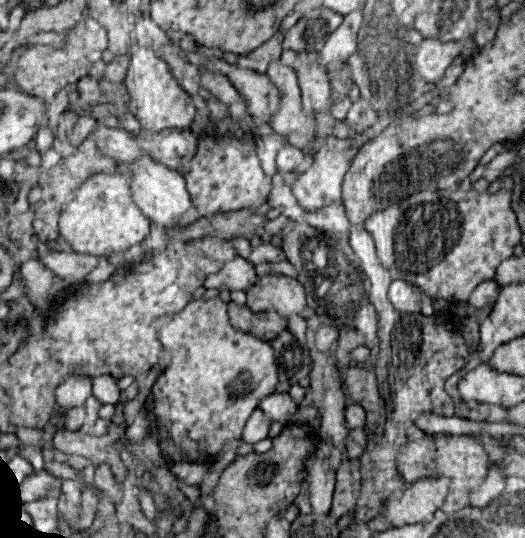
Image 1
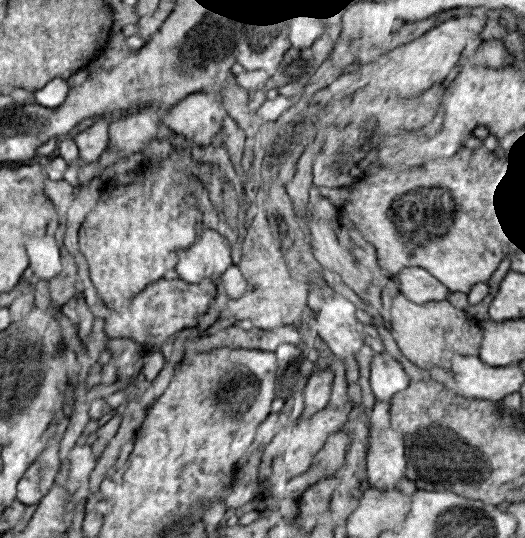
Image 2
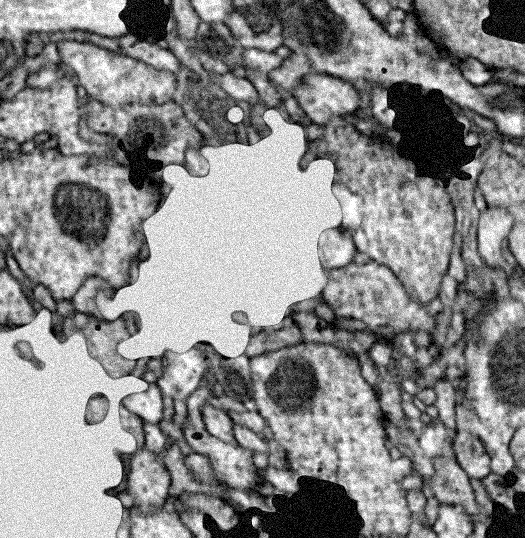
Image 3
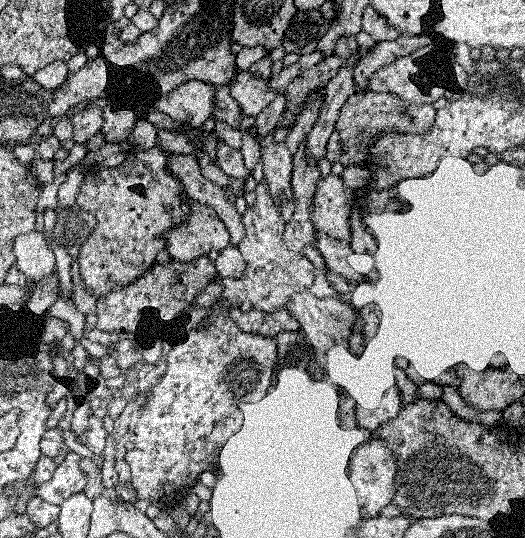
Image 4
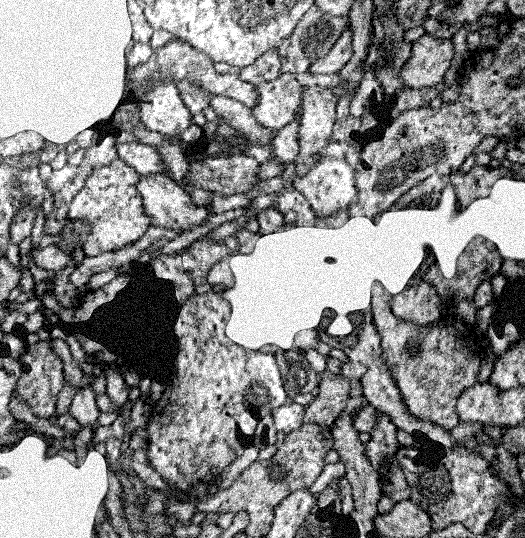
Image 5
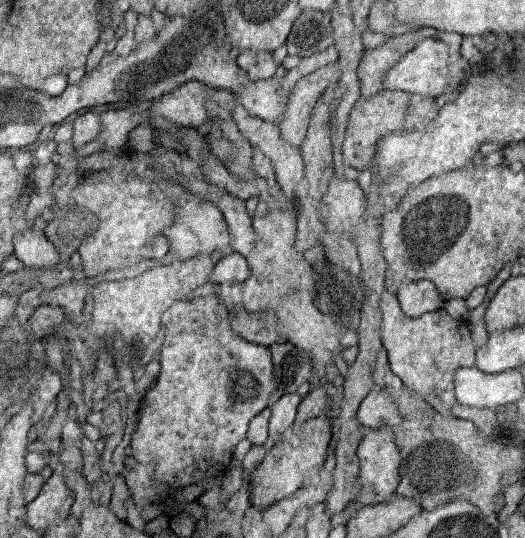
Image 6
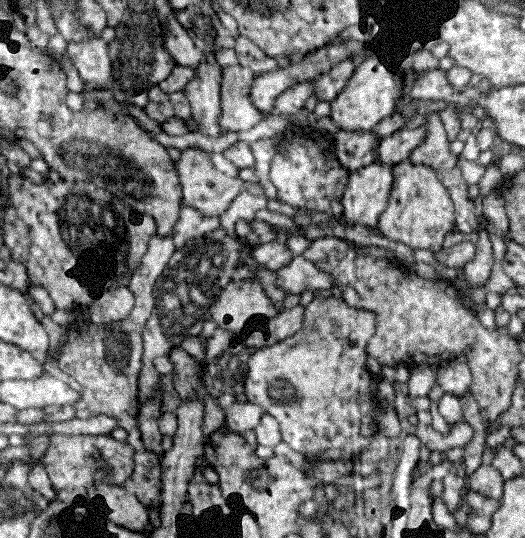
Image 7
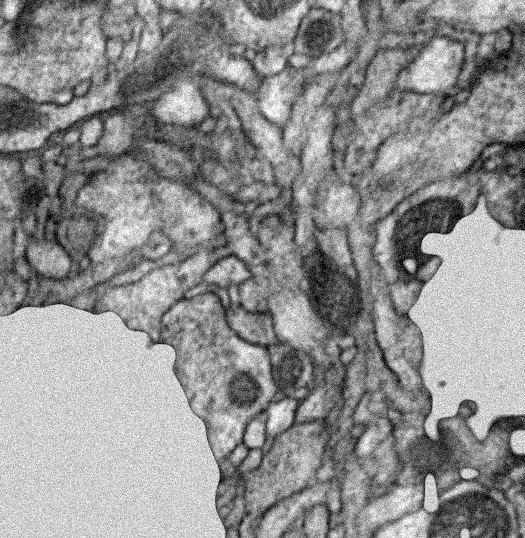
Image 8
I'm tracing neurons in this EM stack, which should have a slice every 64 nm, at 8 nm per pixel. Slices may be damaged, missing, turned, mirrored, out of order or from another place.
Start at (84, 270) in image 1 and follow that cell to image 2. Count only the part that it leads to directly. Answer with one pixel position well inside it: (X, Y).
(45, 256)

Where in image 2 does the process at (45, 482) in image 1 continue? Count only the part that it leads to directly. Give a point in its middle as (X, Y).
(12, 521)

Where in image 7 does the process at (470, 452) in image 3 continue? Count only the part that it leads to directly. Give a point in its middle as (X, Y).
(509, 466)

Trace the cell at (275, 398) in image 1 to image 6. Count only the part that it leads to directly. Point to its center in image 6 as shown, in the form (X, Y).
(282, 414)

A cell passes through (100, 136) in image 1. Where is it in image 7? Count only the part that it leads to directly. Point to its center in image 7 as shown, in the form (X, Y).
(396, 149)

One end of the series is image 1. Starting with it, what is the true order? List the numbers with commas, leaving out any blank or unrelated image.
1, 7, 5, 8, 6, 4, 2, 3

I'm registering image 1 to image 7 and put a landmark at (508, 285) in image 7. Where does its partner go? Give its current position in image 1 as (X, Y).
(10, 296)

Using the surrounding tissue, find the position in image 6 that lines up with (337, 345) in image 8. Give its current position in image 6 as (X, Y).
(338, 342)

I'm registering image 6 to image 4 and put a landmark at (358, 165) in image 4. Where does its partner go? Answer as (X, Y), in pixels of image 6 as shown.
(373, 170)

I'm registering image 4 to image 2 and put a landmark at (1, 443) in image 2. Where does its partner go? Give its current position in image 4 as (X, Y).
(16, 414)

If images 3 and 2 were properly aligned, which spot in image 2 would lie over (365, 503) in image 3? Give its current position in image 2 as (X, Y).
(145, 526)

